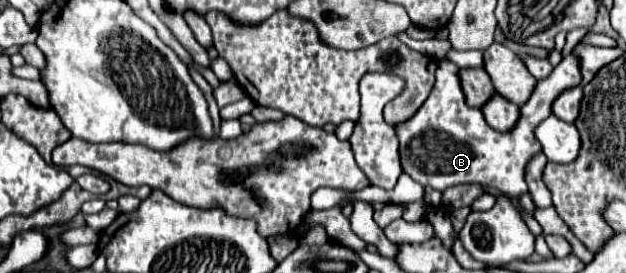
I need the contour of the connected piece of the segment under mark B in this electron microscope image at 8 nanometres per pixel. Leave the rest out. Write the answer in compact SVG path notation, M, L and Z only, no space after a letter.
M570 51L560 65L554 67L548 79L538 81L532 97L520 109L522 119L518 119L518 127L510 133L492 129L484 121L484 115L480 115L480 109L472 109L464 103L464 91L458 73L460 67L456 63L450 63L448 59L440 61L436 69L436 83L428 99L410 119L394 125L400 139L402 169L420 185L436 191L444 191L462 183L480 183L518 197L522 191L528 191L526 165L534 155L542 153L542 147L534 137L534 129L550 115L552 103L560 93L582 83L580 57Z

